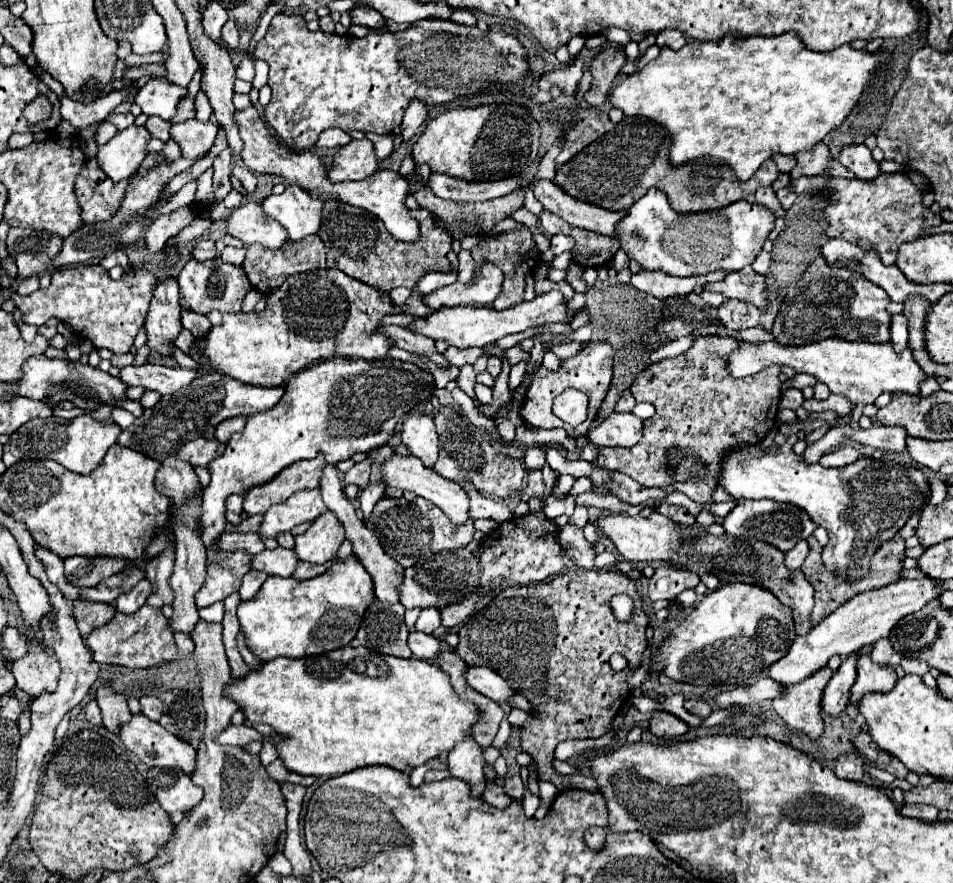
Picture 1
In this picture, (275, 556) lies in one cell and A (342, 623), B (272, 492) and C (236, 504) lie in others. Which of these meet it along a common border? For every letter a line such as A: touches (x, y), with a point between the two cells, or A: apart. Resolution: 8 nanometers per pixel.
A: touches (280, 575)
B: apart
C: apart

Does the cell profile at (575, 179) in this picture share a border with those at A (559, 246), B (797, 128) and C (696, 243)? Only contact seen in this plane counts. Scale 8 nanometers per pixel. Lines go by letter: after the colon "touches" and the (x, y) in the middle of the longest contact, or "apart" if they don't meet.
A: apart
B: touches (696, 158)
C: touches (687, 212)

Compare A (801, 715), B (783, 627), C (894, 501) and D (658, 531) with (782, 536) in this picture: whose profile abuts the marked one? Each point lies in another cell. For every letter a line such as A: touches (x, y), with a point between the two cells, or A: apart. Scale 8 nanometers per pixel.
A: apart
B: apart
C: touches (782, 502)
D: touches (756, 538)

